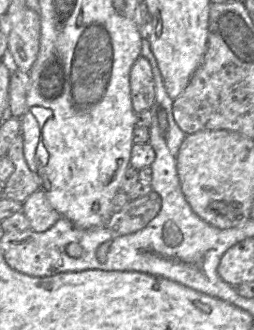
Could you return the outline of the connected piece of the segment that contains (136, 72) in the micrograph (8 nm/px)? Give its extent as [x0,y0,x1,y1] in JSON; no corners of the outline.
[130,55,155,113]

